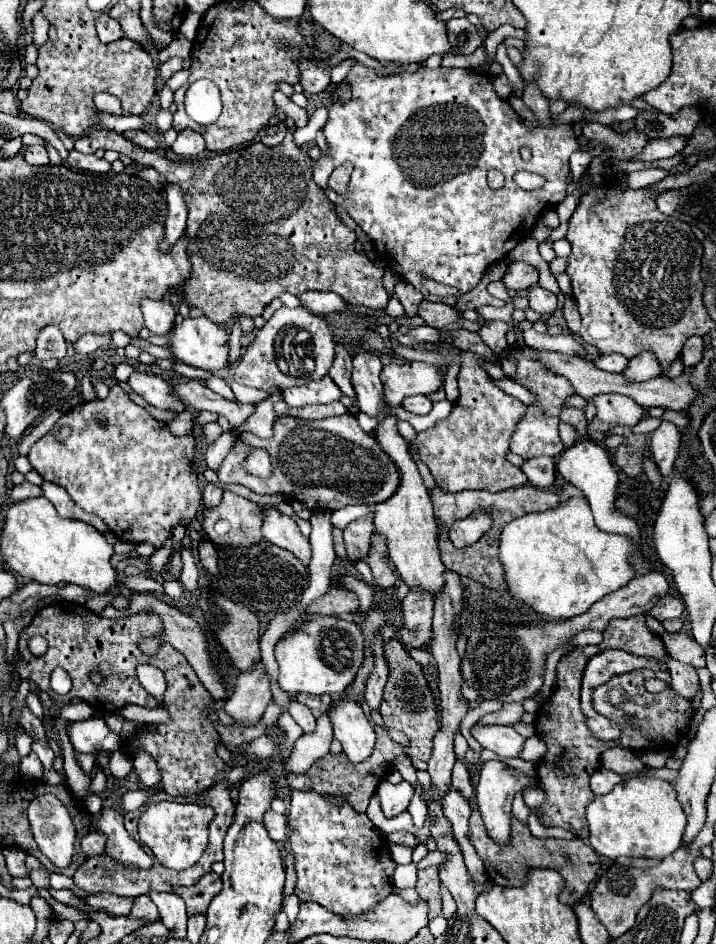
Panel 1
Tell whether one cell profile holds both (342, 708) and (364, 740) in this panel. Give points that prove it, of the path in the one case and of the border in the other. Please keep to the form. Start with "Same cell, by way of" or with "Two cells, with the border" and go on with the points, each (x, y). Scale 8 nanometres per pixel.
Same cell, by way of (349, 727)

